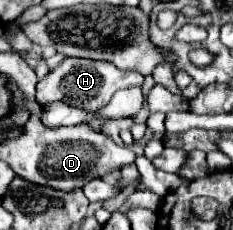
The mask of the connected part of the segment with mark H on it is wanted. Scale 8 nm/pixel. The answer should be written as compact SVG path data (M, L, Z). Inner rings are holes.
M64 58L64 62L54 68L44 80L36 84L36 102L50 104L50 102L64 102L74 104L74 108L86 108L86 112L98 112L104 108L116 90L142 86L144 76L138 72L122 72L110 62L102 60L84 60L84 58Z

